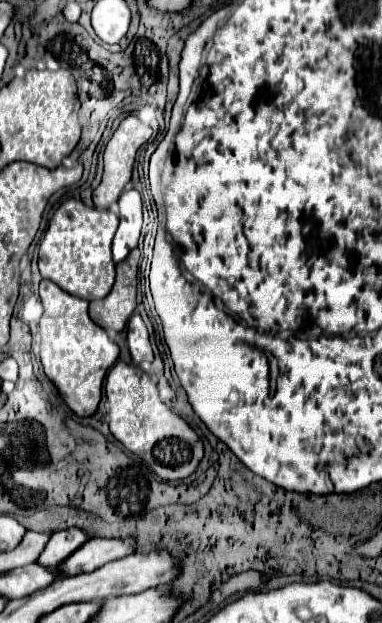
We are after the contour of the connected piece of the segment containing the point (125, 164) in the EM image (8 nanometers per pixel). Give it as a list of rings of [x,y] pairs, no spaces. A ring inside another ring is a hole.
[[[126,116],[120,122],[118,130],[114,132],[114,136],[110,138],[110,142],[106,144],[106,150],[104,150],[104,176],[102,176],[100,186],[92,194],[92,200],[94,200],[96,208],[110,208],[110,204],[114,204],[120,198],[124,186],[132,178],[132,168],[134,168],[136,152],[138,152],[138,148],[144,142],[150,140],[150,136],[152,136],[152,128],[146,126],[146,124],[142,124],[136,116]]]

